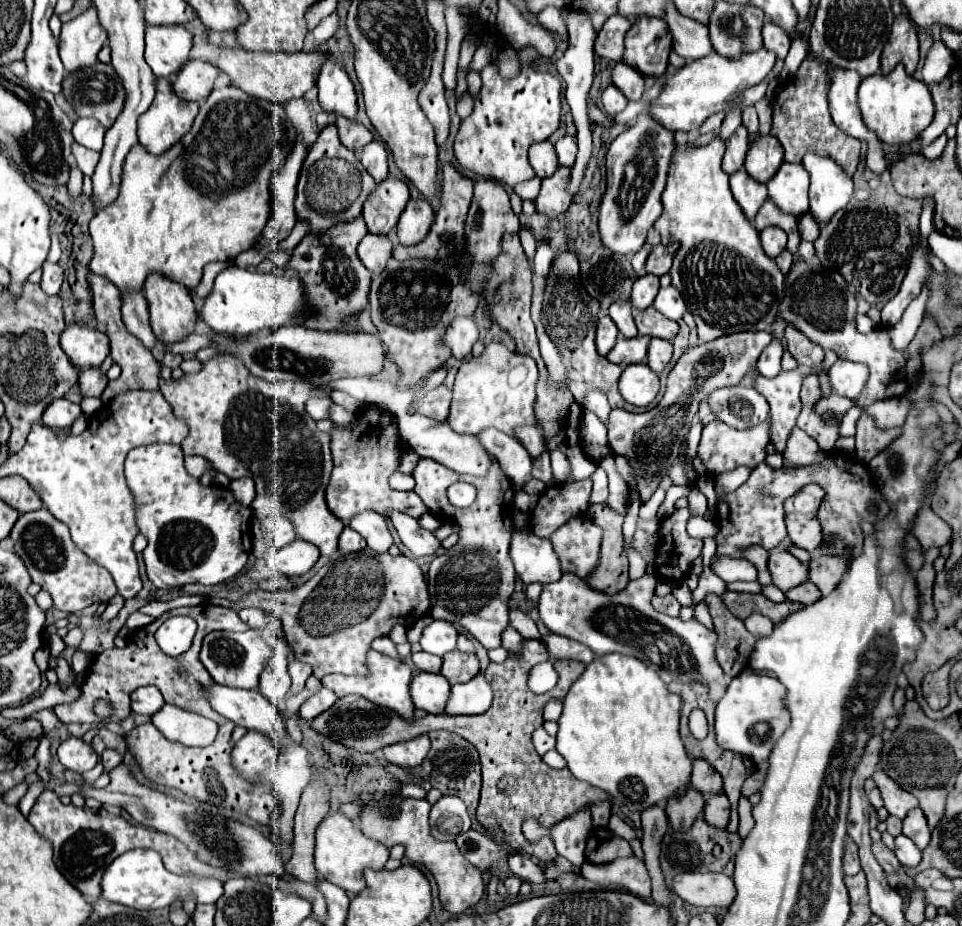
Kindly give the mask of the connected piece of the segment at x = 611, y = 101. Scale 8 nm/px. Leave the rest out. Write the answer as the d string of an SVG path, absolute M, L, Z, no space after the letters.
M614 85L606 87L606 91L602 93L602 103L604 103L604 109L608 111L610 117L616 117L620 111L624 111L628 99L624 97L624 93L620 93Z

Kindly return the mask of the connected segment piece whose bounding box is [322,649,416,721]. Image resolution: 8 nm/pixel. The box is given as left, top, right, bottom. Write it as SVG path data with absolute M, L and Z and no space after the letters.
M374 649L368 651L368 669L370 673L366 677L346 677L346 675L326 675L322 679L322 685L332 689L338 697L346 697L350 693L356 693L356 695L362 695L364 699L372 701L374 705L380 705L380 707L386 707L394 713L398 713L402 719L406 721L412 721L414 719L414 713L416 713L416 707L410 699L410 693L408 693L408 685L410 685L410 677L412 677L412 669L406 665L406 663L400 663L396 659L390 659Z

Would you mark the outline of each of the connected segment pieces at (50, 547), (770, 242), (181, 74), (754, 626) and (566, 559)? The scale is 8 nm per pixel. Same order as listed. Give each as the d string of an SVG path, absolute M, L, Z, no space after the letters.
M42 507L32 513L22 513L10 537L14 539L14 549L22 557L32 581L50 593L56 609L64 613L78 613L92 603L110 601L116 595L116 585L110 573L74 545L68 527L48 509Z
M766 227L766 229L762 229L760 231L760 239L762 239L762 249L772 259L778 257L786 249L786 233L780 227Z
M190 59L178 71L178 75L172 77L174 93L186 101L202 101L210 95L218 73L220 73L218 67L198 59Z
M750 615L744 623L746 623L746 629L748 629L756 639L770 635L772 629L774 629L774 623L772 623L768 617L764 617L764 615Z
M578 517L562 525L550 537L554 551L562 563L562 571L572 571L578 577L586 577L594 565L598 565L598 553L602 543L602 529L588 517Z

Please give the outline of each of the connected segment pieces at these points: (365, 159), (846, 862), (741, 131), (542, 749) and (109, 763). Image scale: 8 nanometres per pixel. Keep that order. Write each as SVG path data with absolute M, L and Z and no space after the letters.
M372 141L368 143L360 153L360 163L364 169L374 177L376 183L382 183L388 177L388 161L386 161L386 149L382 143Z
M846 837L846 849L844 849L842 865L844 865L844 873L846 873L846 875L856 875L856 873L860 871L858 847L856 847L856 843L854 843L850 837Z
M738 127L728 145L726 145L726 155L724 155L724 161L722 161L722 167L728 175L736 173L738 169L744 167L744 159L746 159L746 151L748 151L748 131L746 127Z
M538 729L538 731L534 733L534 747L536 747L536 751L538 751L540 755L544 755L546 751L554 749L554 737L550 737L544 729Z
M106 749L102 753L102 763L104 763L104 773L110 773L114 767L118 767L122 763L122 755L116 753L114 749Z

